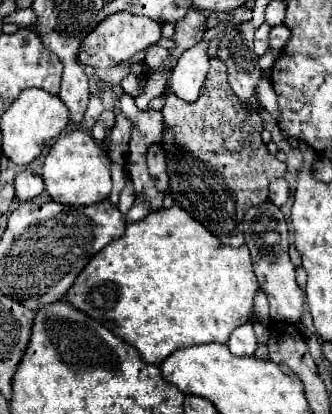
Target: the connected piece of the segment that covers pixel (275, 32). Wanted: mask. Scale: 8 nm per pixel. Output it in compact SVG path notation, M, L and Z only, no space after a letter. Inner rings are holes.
M280 24L280 26L272 26L270 36L268 36L270 50L282 50L282 48L286 46L286 42L288 42L288 36L290 36L290 32L288 32L288 28L286 28L284 24Z

